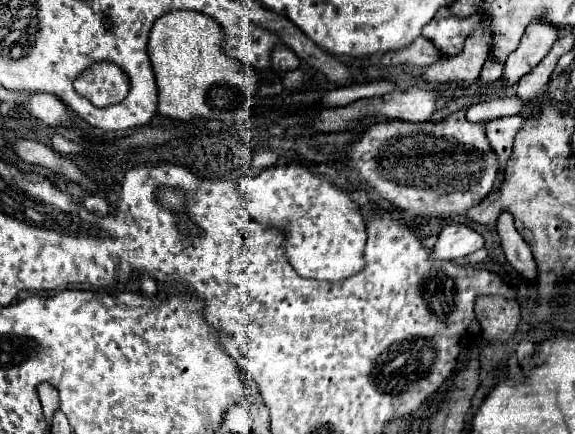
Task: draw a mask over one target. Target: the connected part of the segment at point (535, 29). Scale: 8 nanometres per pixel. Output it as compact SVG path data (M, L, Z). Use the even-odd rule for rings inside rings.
M535 17L523 33L519 47L507 57L503 69L503 83L513 85L529 73L559 39L559 27L551 25L543 17Z

